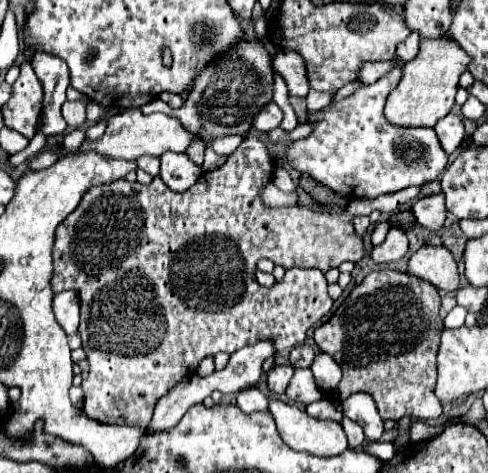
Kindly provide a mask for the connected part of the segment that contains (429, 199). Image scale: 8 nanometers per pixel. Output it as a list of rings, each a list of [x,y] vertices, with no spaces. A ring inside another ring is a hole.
[[[432,194],[432,196],[424,196],[418,198],[412,204],[412,214],[416,216],[416,220],[432,230],[432,232],[442,232],[444,222],[446,222],[446,206],[444,206],[444,194]]]

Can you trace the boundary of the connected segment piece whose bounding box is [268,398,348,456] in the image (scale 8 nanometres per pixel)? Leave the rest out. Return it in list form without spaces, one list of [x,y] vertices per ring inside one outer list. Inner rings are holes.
[[[268,398],[268,412],[274,416],[282,440],[298,452],[308,452],[314,456],[336,456],[336,454],[342,454],[344,450],[348,450],[348,440],[346,440],[346,434],[344,434],[340,422],[316,420],[316,418],[308,416],[304,408],[300,408],[296,404],[288,404],[278,398]]]

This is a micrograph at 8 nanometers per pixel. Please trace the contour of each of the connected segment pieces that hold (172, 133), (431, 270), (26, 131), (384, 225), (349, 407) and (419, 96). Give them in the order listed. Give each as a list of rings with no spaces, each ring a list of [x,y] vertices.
[[[140,108],[134,110],[126,110],[122,114],[114,114],[108,118],[108,126],[106,132],[100,140],[96,142],[84,142],[80,152],[88,152],[88,150],[96,150],[104,156],[112,156],[112,158],[124,158],[124,160],[136,160],[142,154],[150,154],[150,156],[162,156],[164,152],[186,152],[188,144],[198,140],[198,136],[190,134],[184,126],[180,126],[176,122],[176,118],[170,118],[166,114],[150,114],[144,116],[140,112]]]
[[[422,246],[414,252],[408,260],[408,274],[418,280],[428,280],[432,286],[446,292],[458,288],[458,266],[444,246]]]
[[[30,62],[22,64],[22,72],[12,86],[12,96],[2,108],[4,122],[8,128],[32,138],[38,128],[42,114],[42,84],[34,74]]]
[[[386,220],[378,222],[378,224],[374,226],[374,230],[372,230],[372,244],[374,244],[374,246],[382,244],[384,238],[386,238],[386,234],[388,234],[388,230],[390,230],[390,224],[388,224]]]
[[[367,393],[352,394],[342,402],[342,412],[346,418],[358,422],[370,442],[378,442],[384,432],[384,420],[378,414],[378,408]]]
[[[444,36],[436,40],[422,38],[418,56],[402,66],[402,80],[388,96],[384,110],[386,120],[398,128],[432,128],[440,118],[444,118],[452,110],[454,96],[458,90],[458,78],[462,72],[466,72],[468,62],[470,56],[452,40]]]

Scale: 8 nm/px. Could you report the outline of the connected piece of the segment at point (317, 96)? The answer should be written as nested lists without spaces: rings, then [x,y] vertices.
[[[310,90],[310,94],[306,96],[306,106],[308,106],[308,114],[314,114],[322,108],[326,108],[332,100],[334,92],[316,92],[316,90]]]

